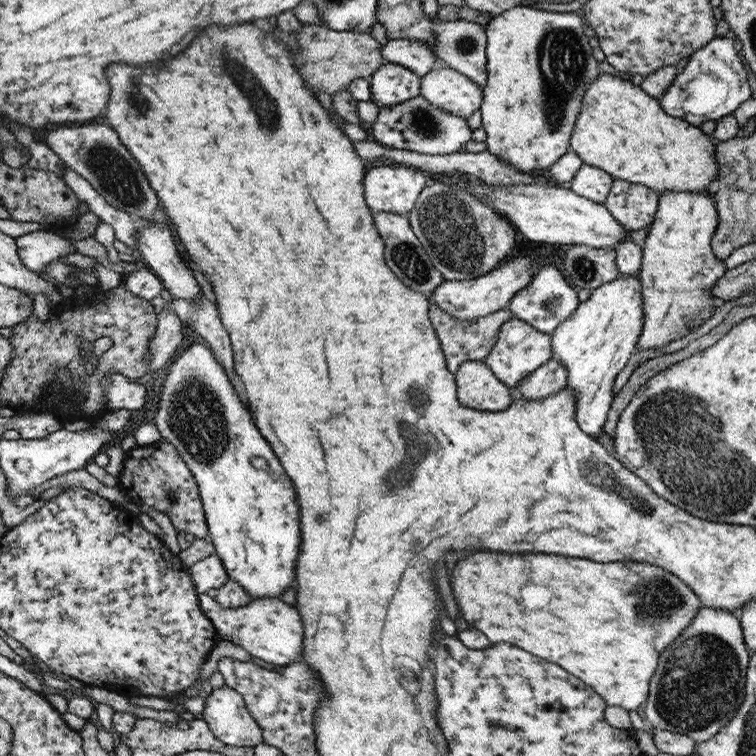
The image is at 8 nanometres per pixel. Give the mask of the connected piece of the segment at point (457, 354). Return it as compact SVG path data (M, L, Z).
M430 302L429 306L429 320L434 325L438 335L441 349L445 354L447 368L453 373L460 368L463 362L483 361L488 356L488 353L492 351L496 338L498 338L498 332L500 332L500 326L514 318L512 312L504 308L500 312L490 314L478 320L457 320L454 316L444 314L443 310L436 303Z

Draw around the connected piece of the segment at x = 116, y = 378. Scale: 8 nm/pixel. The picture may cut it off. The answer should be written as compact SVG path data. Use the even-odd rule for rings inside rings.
M108 371L104 378L108 378L106 382L110 384L110 387L103 390L108 398L107 412L116 412L122 408L135 411L146 404L148 392L144 385L132 381L116 371Z

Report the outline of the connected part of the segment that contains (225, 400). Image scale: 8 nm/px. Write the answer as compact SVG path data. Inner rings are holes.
M204 342L193 343L183 347L177 360L170 362L170 366L161 375L162 390L158 403L158 412L155 416L157 429L161 434L162 440L175 445L176 451L183 457L190 466L192 474L198 481L199 494L202 496L203 508L206 510L207 528L210 533L208 537L215 547L215 554L222 562L227 576L234 580L240 587L253 599L258 598L281 598L282 594L294 586L296 581L296 563L298 554L301 552L302 530L300 529L300 510L296 489L292 484L292 479L288 477L282 463L278 460L276 453L272 450L269 442L258 430L253 418L253 413L249 410L247 402L244 401L241 392L237 389L237 383L228 378L224 366L215 358L215 354Z

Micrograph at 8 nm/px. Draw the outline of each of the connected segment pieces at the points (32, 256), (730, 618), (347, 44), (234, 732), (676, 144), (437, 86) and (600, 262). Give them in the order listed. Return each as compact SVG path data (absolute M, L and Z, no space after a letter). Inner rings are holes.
M46 230L33 231L15 238L16 250L24 267L40 274L49 264L60 258L77 252L70 238L60 237Z
M700 607L690 625L660 654L656 676L650 680L645 722L663 731L684 733L696 742L716 736L739 710L745 697L751 654L745 645L736 613Z
M302 23L300 31L290 33L276 28L269 28L270 35L279 41L280 45L292 56L296 73L307 84L308 90L317 98L317 94L324 91L330 96L338 92L349 90L350 84L357 79L370 82L372 74L382 65L382 48L371 33L344 31L338 32L324 27L322 24L310 25Z
M226 684L222 688L213 688L211 694L204 695L204 701L206 701L206 704L204 704L204 710L202 710L200 716L207 721L211 731L221 741L230 746L246 748L254 748L264 742L260 725L249 713L242 695L238 694L234 688L226 686Z
M602 72L584 93L570 139L570 149L582 158L584 164L604 170L612 179L642 184L658 194L668 189L694 193L713 189L720 167L715 157L715 144L712 136L708 136L700 127L666 114L659 102L651 98L642 87Z
M442 64L421 78L420 96L449 114L466 118L478 111L484 100L479 84Z
M572 245L564 256L564 280L577 292L582 288L593 291L602 284L612 282L620 275L616 255L612 247Z

